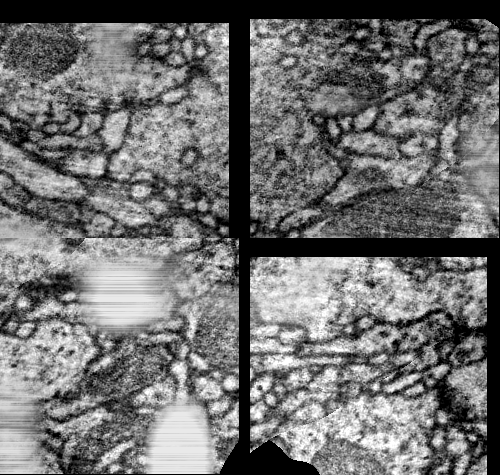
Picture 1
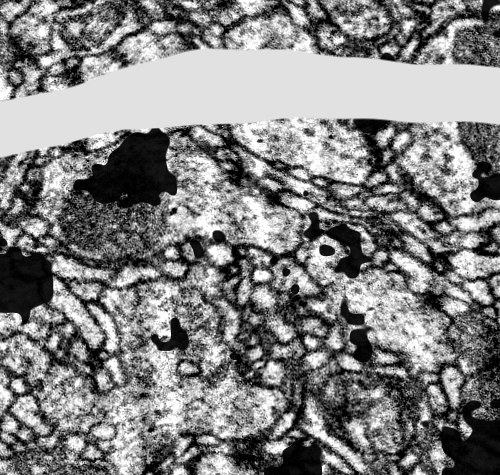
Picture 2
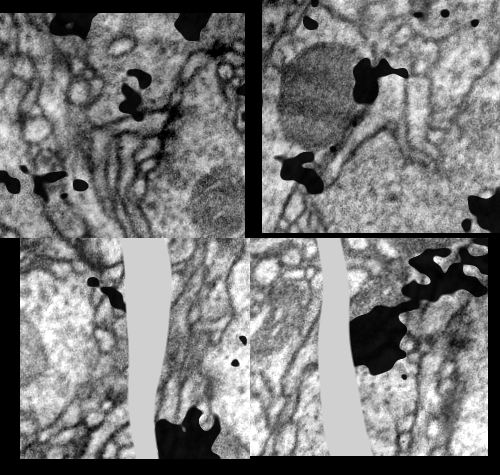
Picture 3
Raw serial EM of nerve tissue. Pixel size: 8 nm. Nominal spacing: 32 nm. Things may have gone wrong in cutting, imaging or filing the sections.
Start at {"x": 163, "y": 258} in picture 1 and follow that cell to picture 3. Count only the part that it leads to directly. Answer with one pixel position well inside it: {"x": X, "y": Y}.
{"x": 281, "y": 116}

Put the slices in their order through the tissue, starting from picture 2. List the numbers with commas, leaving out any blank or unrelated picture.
2, 3, 1

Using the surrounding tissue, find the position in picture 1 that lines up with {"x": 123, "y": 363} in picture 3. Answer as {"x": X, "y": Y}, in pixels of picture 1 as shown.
{"x": 314, "y": 384}

